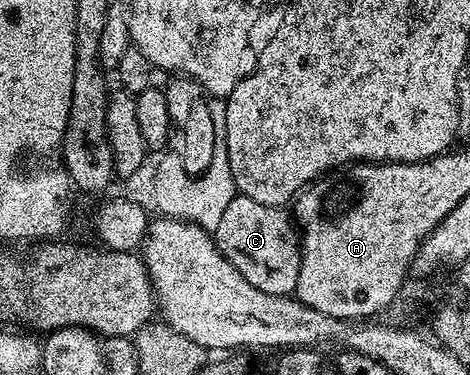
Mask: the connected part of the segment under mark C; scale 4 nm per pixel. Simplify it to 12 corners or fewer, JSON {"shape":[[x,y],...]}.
{"shape":[[235,193],[212,237],[260,292],[294,294],[300,234]]}

